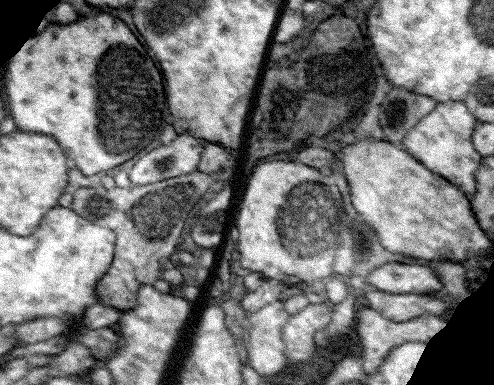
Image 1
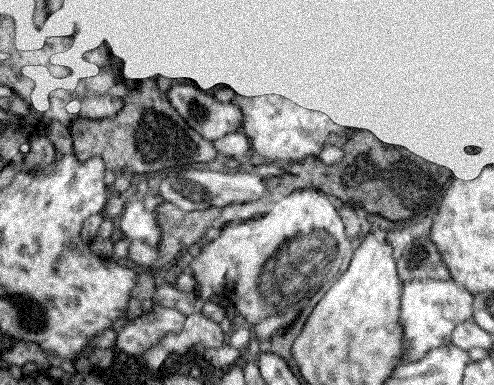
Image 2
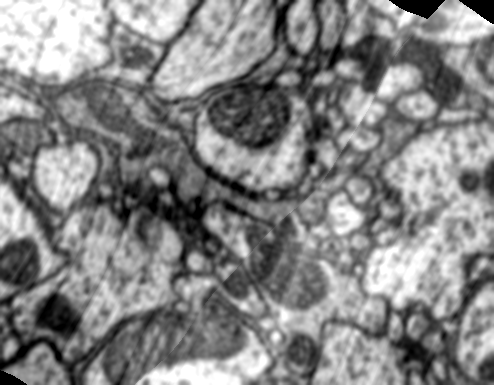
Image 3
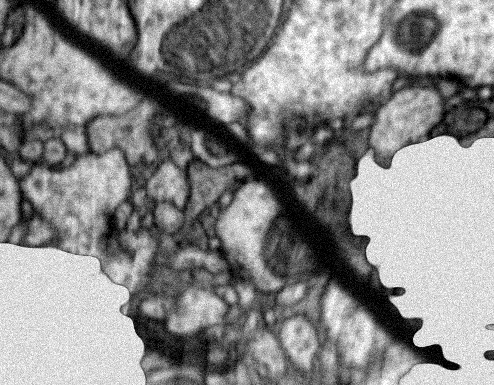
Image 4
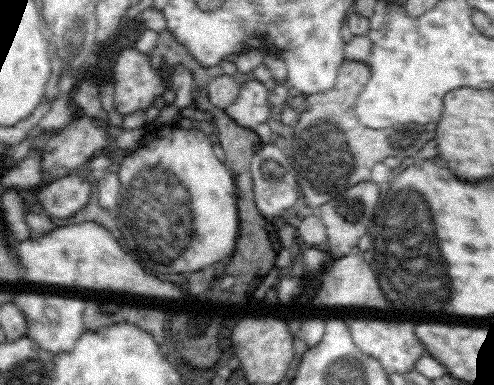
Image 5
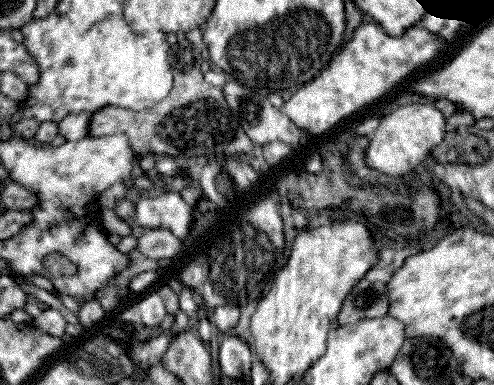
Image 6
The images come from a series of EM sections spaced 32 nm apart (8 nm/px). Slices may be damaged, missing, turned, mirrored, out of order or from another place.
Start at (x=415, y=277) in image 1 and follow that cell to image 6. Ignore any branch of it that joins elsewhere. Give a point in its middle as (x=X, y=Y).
(x=235, y=358)

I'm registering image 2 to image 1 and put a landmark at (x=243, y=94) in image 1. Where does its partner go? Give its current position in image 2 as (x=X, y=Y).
(x=309, y=129)

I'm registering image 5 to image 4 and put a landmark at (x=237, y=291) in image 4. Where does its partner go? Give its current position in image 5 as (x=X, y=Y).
(x=134, y=130)

